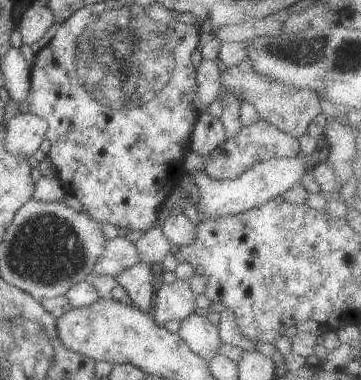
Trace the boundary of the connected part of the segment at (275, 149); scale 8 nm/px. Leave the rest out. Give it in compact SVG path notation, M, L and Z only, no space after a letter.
M260 118L259 121L252 125L241 127L241 131L237 135L227 136L221 147L213 149L213 152L206 157L204 171L210 179L233 180L240 177L246 170L257 165L257 163L273 157L295 157L300 153L298 138L283 133L275 125Z

